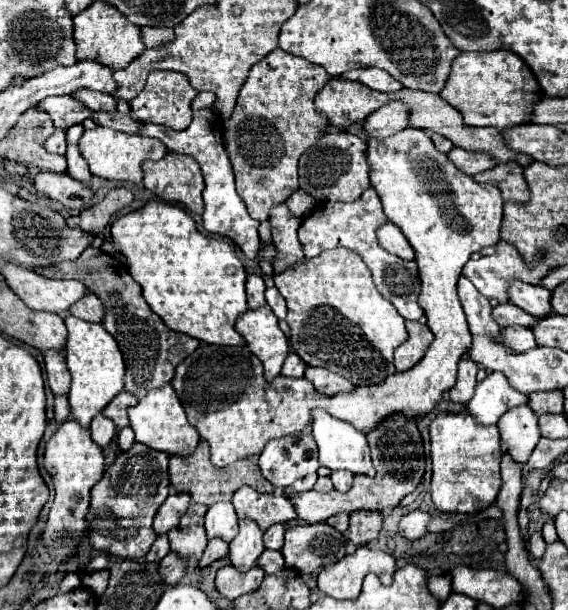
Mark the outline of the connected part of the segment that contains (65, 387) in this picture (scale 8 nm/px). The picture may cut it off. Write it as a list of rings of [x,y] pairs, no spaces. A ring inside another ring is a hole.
[[[46,350],[44,352],[44,362],[46,362],[48,386],[52,388],[52,392],[54,394],[68,394],[68,390],[70,390],[70,372],[68,372],[64,354],[60,350]]]

